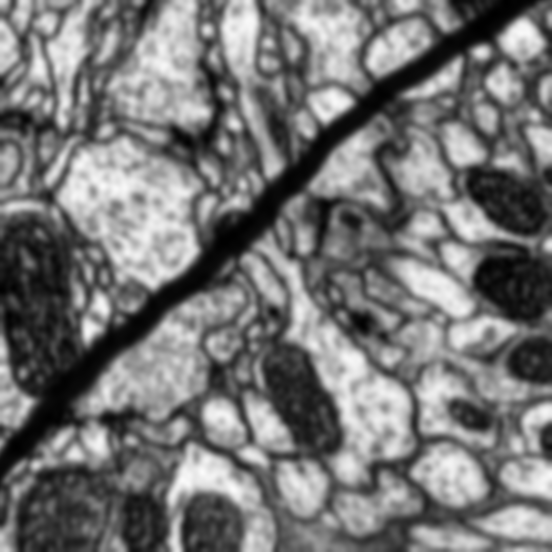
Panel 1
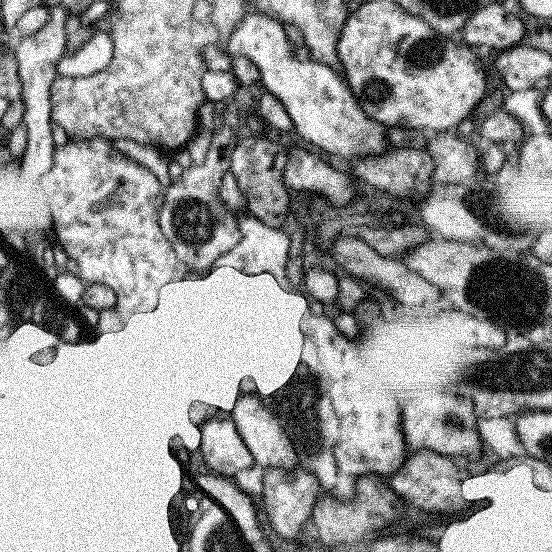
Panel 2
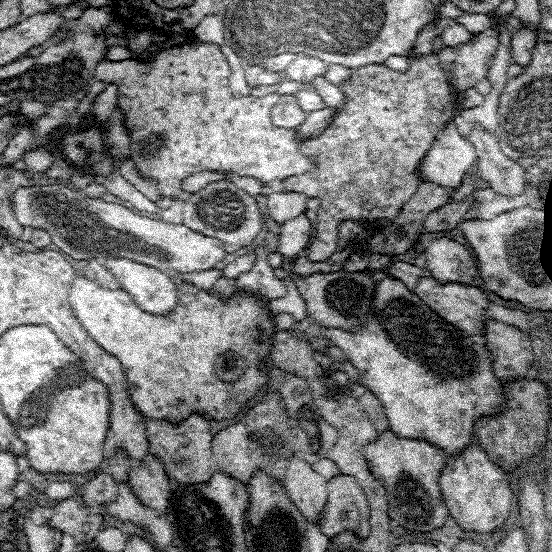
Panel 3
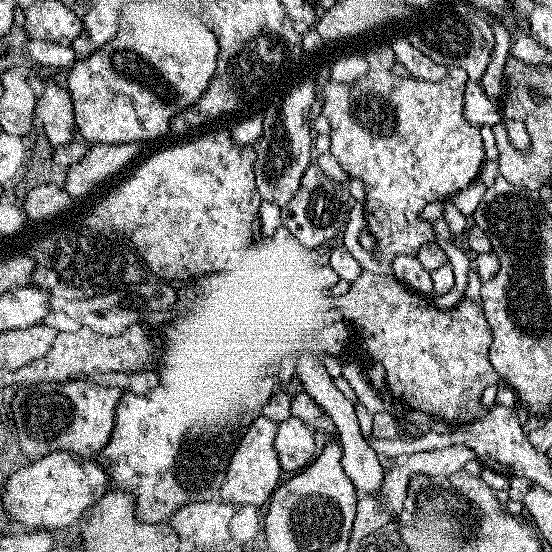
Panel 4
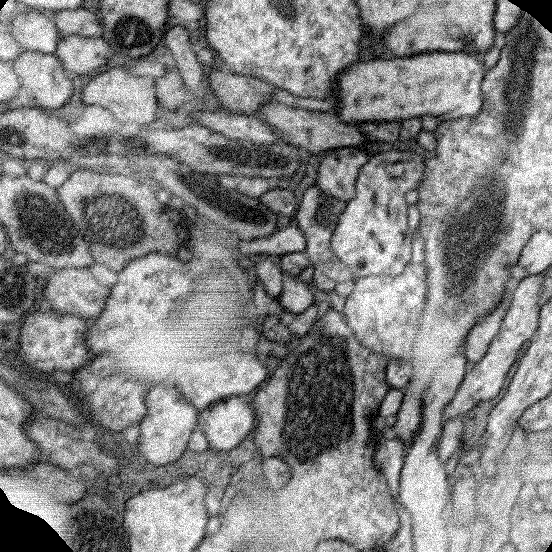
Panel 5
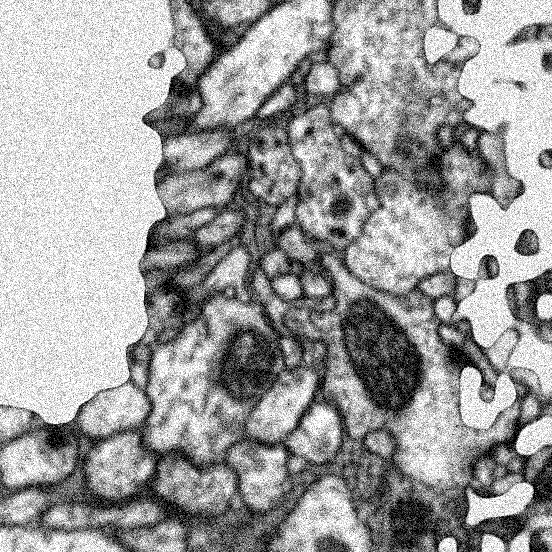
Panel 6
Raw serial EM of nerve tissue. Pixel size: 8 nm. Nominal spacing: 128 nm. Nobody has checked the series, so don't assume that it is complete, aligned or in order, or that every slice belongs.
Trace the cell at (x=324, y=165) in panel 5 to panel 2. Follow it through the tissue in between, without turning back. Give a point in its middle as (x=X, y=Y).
(x=259, y=164)

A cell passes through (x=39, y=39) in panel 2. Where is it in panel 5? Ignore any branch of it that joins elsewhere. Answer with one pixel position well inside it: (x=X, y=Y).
(x=521, y=321)

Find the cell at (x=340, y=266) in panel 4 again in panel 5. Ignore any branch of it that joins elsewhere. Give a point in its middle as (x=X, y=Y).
(x=295, y=296)

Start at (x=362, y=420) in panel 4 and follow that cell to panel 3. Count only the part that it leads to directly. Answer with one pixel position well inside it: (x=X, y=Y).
(x=468, y=186)

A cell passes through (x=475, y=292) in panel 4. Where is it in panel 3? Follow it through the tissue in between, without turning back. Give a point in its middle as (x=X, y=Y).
(x=338, y=74)

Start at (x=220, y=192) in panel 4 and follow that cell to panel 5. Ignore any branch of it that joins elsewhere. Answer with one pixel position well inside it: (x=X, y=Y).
(x=447, y=87)

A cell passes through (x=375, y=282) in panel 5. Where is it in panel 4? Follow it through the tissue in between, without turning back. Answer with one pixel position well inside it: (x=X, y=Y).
(x=407, y=144)

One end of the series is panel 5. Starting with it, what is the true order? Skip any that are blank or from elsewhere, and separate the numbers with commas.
5, 6, 2, 1, 3, 4

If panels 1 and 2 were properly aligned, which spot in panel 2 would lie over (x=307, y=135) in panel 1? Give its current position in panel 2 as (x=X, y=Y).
(x=278, y=118)

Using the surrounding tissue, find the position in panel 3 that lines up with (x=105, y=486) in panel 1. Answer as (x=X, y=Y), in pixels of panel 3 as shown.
(x=517, y=142)

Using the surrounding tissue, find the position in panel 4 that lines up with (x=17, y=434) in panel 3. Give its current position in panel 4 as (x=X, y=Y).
(x=104, y=46)

